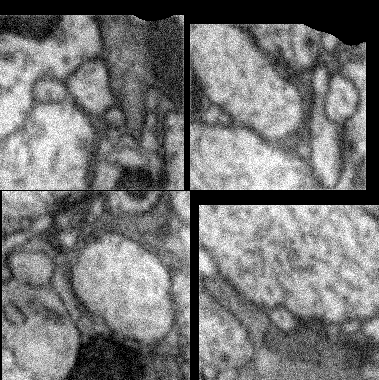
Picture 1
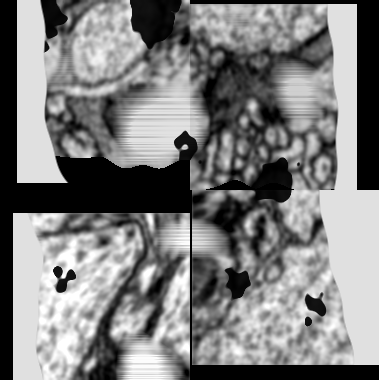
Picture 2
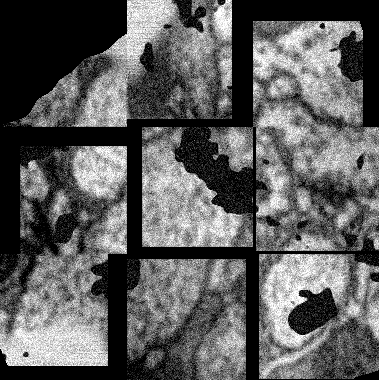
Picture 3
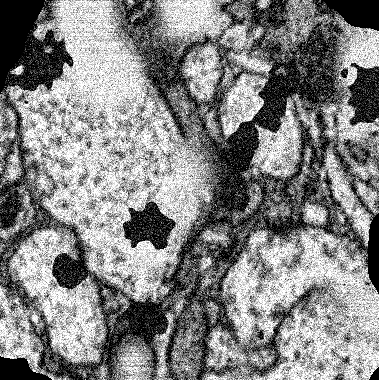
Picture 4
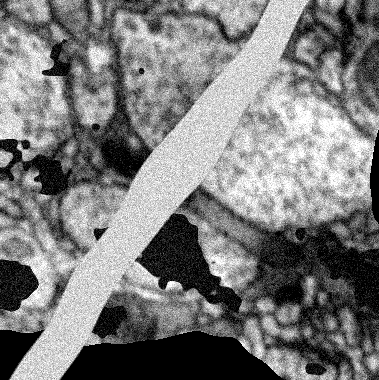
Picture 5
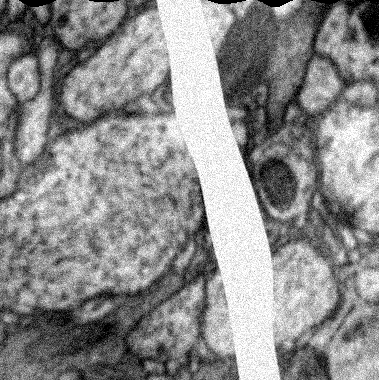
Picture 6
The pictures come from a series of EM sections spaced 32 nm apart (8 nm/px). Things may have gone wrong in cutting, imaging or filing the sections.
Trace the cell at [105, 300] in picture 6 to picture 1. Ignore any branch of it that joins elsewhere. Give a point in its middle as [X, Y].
[284, 320]

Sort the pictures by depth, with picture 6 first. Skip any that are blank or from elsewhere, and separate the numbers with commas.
6, 1, 3, 5, 2, 4

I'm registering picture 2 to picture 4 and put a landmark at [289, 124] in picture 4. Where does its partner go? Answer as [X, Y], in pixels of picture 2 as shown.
[131, 51]

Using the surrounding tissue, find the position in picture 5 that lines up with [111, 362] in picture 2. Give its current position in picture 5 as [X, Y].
[108, 139]

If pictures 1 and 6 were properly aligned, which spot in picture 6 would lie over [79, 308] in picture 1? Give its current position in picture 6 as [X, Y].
[330, 319]

